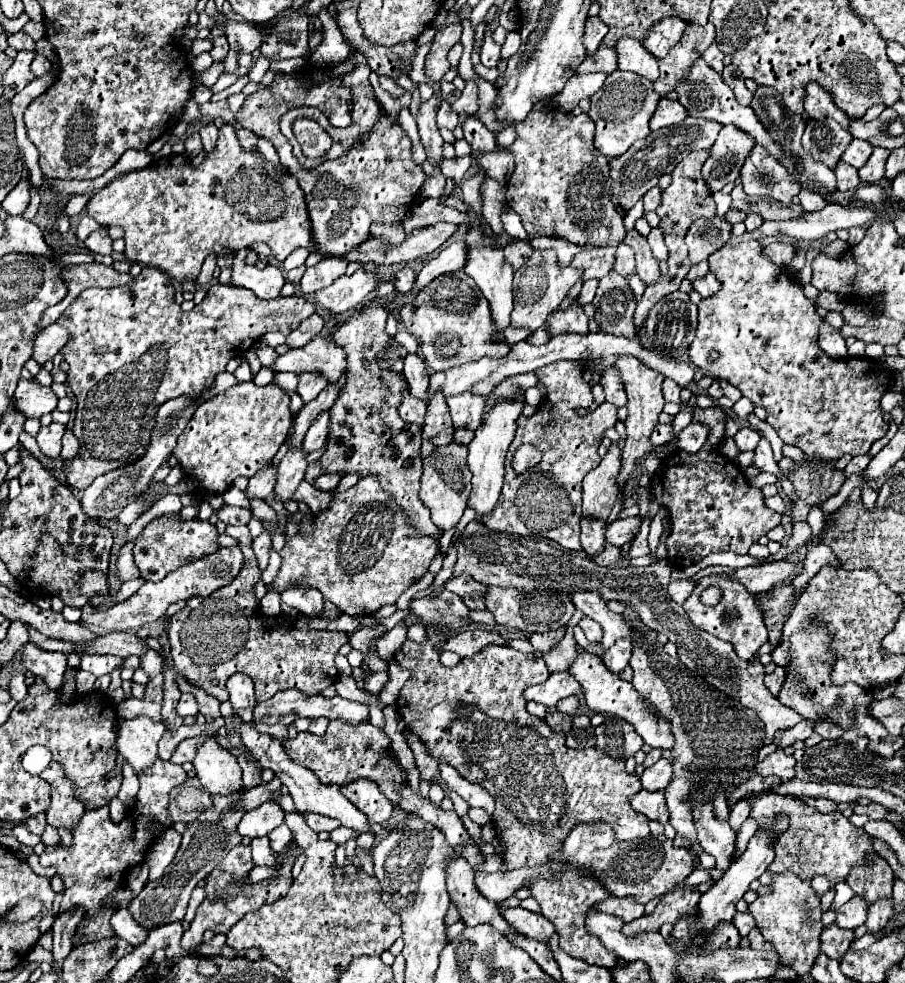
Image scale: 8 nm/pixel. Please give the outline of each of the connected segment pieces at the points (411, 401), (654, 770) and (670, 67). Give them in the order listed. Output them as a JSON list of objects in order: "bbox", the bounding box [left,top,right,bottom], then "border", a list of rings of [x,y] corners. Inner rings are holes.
[{"bbox":[399,390,427,426],"border":[[[409,390],[403,392],[403,400],[401,400],[401,408],[399,408],[399,416],[401,416],[403,420],[417,422],[419,426],[423,426],[425,410],[427,410],[427,402],[421,402],[421,400],[417,400],[417,398],[411,398]]]},{"bbox":[641,758,673,792],"border":[[[661,758],[657,764],[653,764],[641,774],[641,784],[645,790],[655,792],[655,790],[665,790],[671,778],[673,778],[673,768],[665,758]]]},{"bbox":[655,22,715,96],"border":[[[711,22],[705,26],[697,24],[687,24],[681,40],[669,50],[669,54],[659,60],[659,78],[655,80],[655,90],[663,96],[665,92],[675,90],[681,72],[689,70],[689,64],[693,64],[705,50],[707,46],[715,40],[715,28]]]}]

